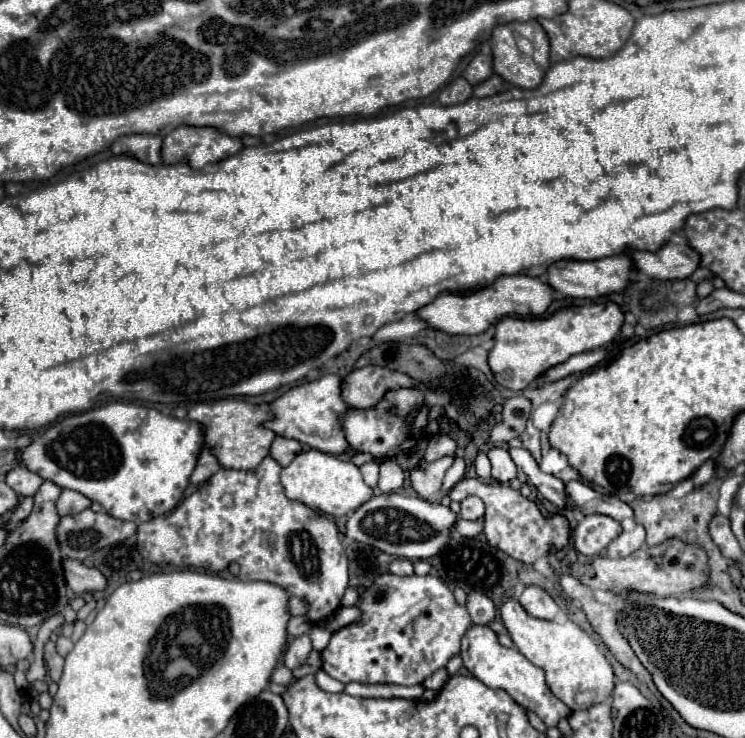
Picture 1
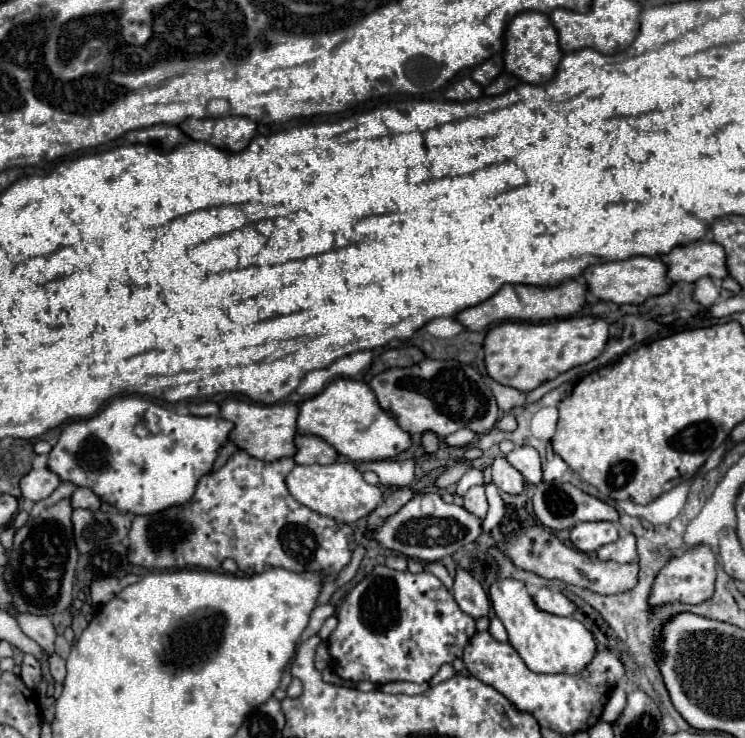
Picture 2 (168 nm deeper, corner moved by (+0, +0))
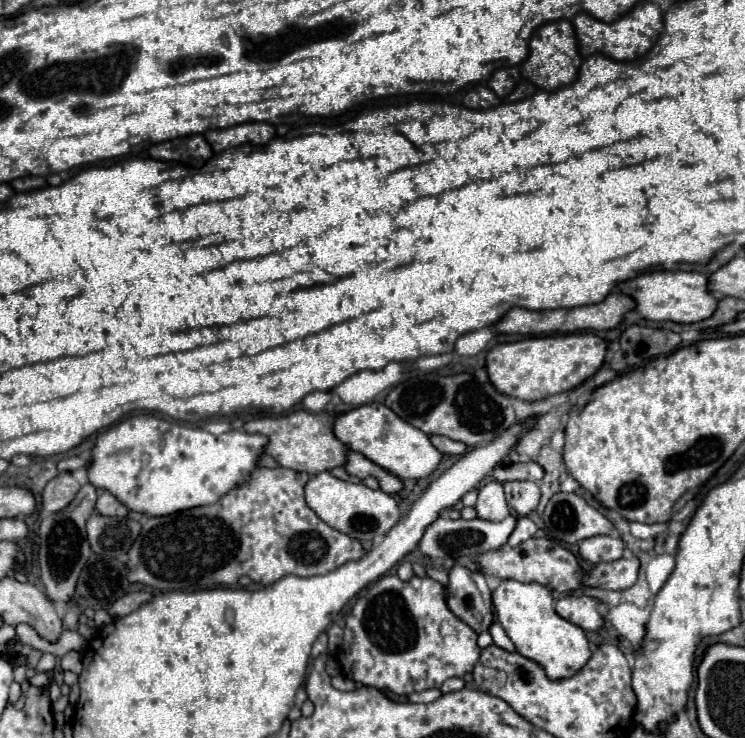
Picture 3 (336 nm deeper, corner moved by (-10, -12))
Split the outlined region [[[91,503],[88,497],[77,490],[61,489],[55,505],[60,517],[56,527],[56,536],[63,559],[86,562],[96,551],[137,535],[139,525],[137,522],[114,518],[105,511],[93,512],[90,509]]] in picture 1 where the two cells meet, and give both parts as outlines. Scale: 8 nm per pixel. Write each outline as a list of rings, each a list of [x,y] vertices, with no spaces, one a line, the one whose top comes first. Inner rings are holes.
[[[68,488],[61,489],[61,493],[56,502],[56,511],[59,517],[79,514],[83,510],[90,508],[91,500],[82,495],[77,490]]]
[[[90,508],[79,514],[60,517],[56,527],[56,536],[63,559],[74,559],[86,562],[89,557],[104,547],[110,547],[130,537],[135,537],[138,523],[114,518],[105,511],[93,512]]]

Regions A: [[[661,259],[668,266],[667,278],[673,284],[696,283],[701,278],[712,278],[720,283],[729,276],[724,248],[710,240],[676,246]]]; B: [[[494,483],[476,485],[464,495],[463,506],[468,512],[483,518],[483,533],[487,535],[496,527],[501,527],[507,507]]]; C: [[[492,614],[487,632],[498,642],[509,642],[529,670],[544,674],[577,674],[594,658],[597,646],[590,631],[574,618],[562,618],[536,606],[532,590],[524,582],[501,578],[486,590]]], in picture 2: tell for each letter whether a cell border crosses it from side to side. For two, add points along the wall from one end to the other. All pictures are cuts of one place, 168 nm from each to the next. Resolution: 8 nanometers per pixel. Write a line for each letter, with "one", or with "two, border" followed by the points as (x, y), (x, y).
A: one
B: two, border (485, 484), (484, 492), (488, 507), (485, 515), (482, 517)
C: two, border (492, 615), (501, 621), (507, 635), (507, 640)

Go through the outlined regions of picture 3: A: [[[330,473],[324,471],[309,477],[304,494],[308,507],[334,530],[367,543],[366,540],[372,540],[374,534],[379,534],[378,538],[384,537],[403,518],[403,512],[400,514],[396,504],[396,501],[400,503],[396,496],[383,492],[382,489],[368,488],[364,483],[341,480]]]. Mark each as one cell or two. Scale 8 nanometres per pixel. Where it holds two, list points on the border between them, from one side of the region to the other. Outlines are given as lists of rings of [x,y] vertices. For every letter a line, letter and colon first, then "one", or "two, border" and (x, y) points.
A: one

